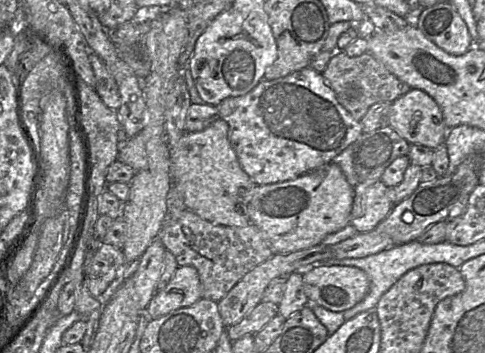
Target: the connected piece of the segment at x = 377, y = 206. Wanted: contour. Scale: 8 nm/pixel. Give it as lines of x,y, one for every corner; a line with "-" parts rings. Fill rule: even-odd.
381,180
355,187
354,200
356,197
361,198
363,215
355,217
351,211
350,225
358,233
374,230
392,211
394,203
390,199
390,190

